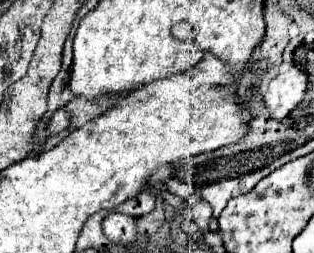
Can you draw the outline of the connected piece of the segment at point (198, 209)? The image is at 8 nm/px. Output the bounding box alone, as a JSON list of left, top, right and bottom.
[190,200,212,232]

